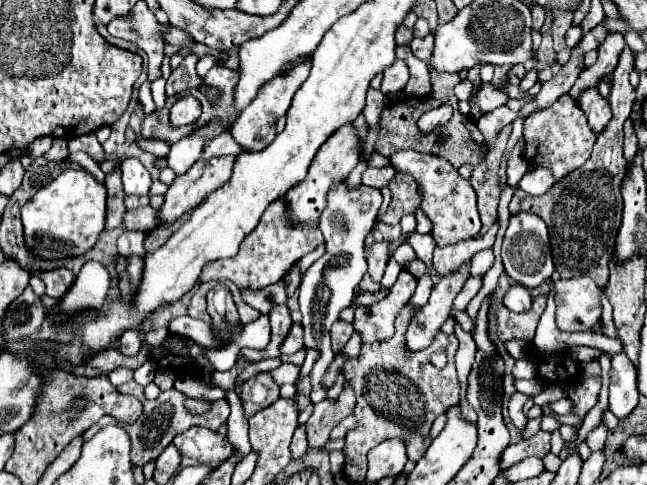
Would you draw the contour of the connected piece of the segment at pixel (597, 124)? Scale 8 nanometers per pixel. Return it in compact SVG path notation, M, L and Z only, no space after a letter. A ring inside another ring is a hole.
M587 91L587 95L579 99L579 107L585 111L587 123L595 135L599 135L611 121L611 109L599 91Z

